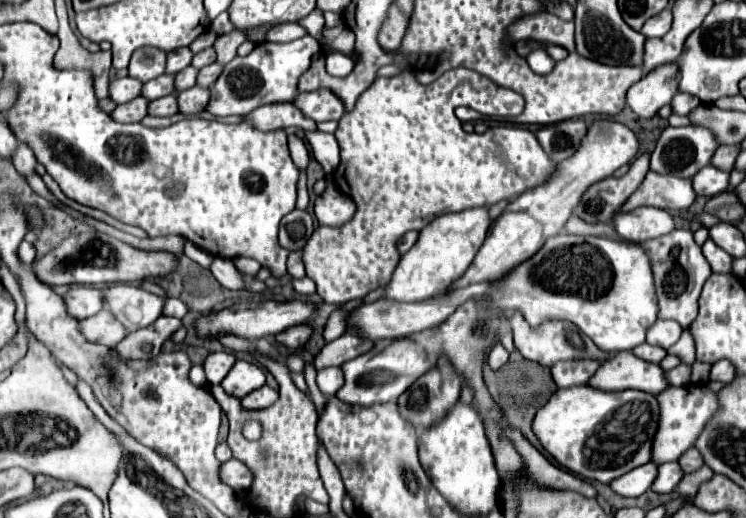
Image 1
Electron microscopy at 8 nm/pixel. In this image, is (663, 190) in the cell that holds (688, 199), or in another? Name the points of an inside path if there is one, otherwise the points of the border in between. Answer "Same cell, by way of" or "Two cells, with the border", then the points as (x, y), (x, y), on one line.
Same cell, by way of (675, 193)

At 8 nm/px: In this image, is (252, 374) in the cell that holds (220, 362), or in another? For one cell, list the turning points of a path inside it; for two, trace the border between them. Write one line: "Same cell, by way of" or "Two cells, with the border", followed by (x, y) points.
Two cells, with the border (220, 384), (226, 378), (226, 375), (228, 375), (230, 369), (232, 369), (234, 363), (236, 363), (237, 360)

